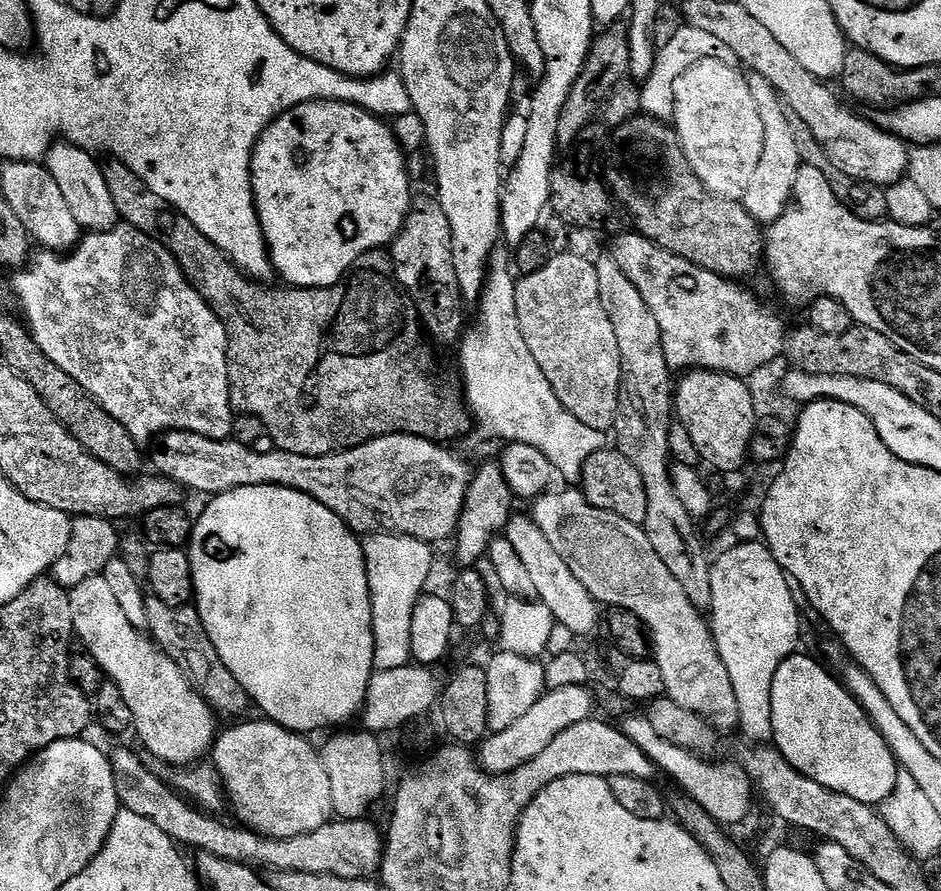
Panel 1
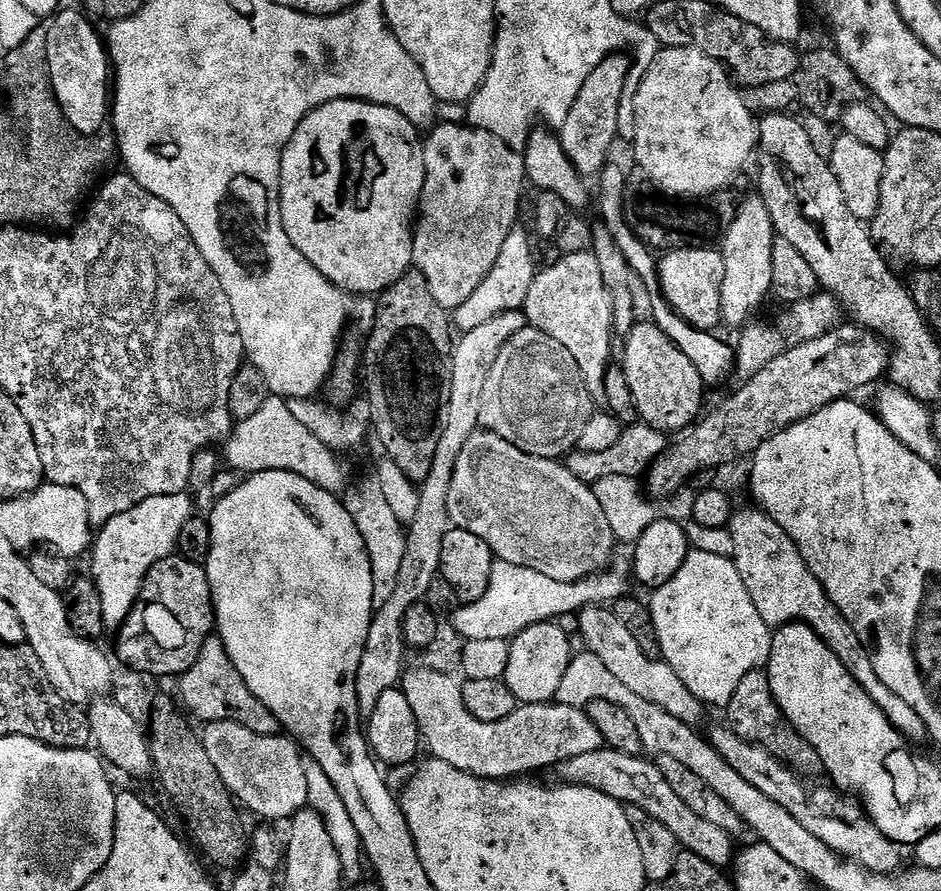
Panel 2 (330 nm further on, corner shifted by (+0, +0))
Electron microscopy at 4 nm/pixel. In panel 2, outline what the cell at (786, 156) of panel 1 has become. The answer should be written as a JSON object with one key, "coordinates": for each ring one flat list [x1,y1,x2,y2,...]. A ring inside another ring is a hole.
{"coordinates":[[763,199,748,200,740,208,736,221,727,225,722,236,724,254,724,286,722,288,722,308,725,325,740,330,753,319,752,316,764,304,768,292,773,291,774,258,778,241,777,221,774,212]]}

